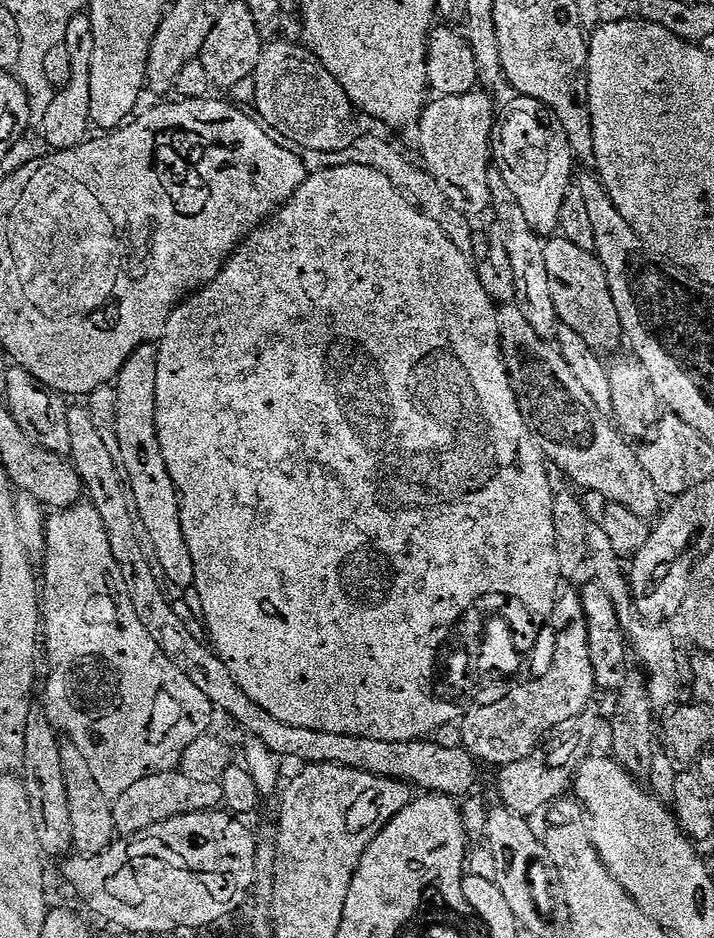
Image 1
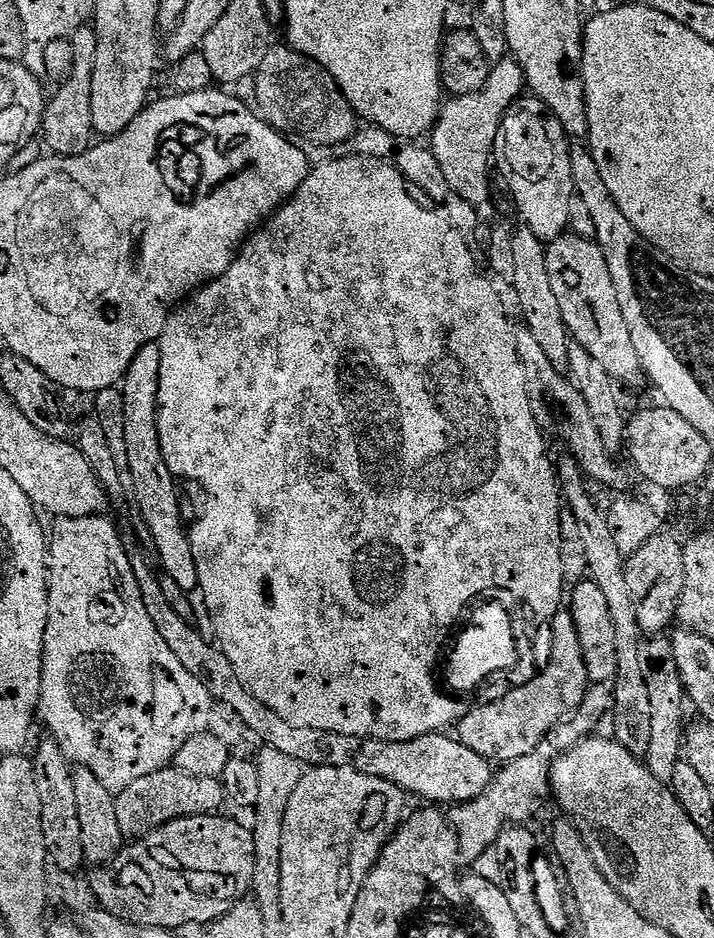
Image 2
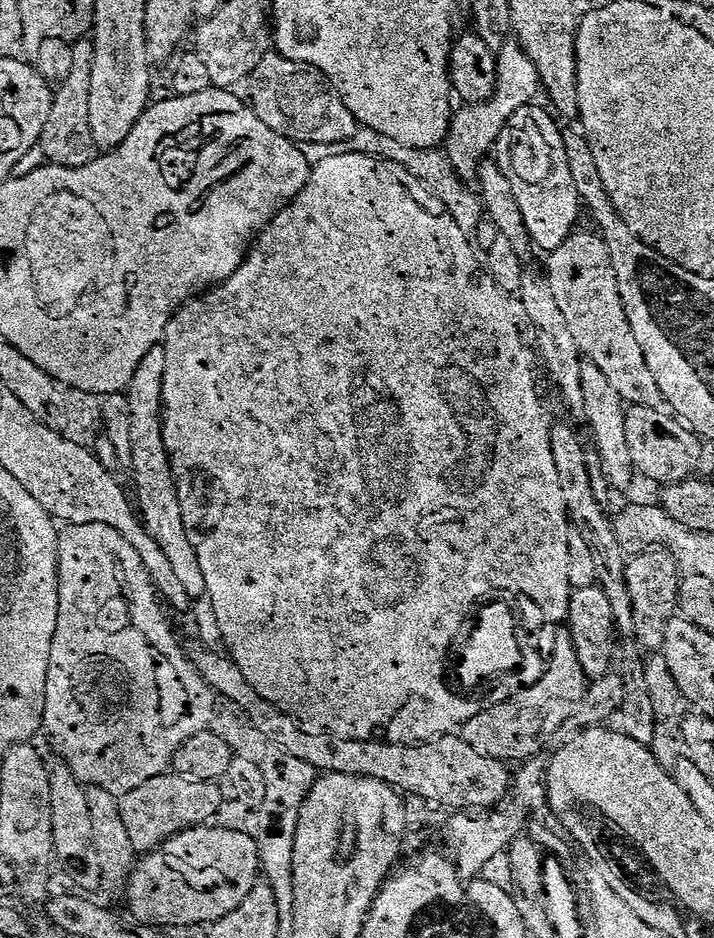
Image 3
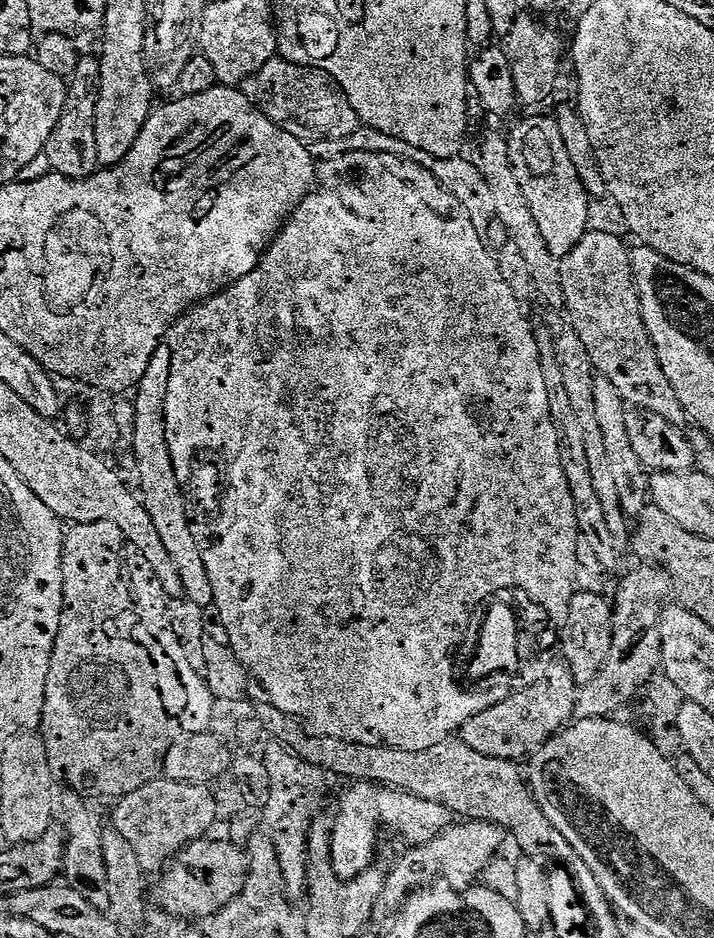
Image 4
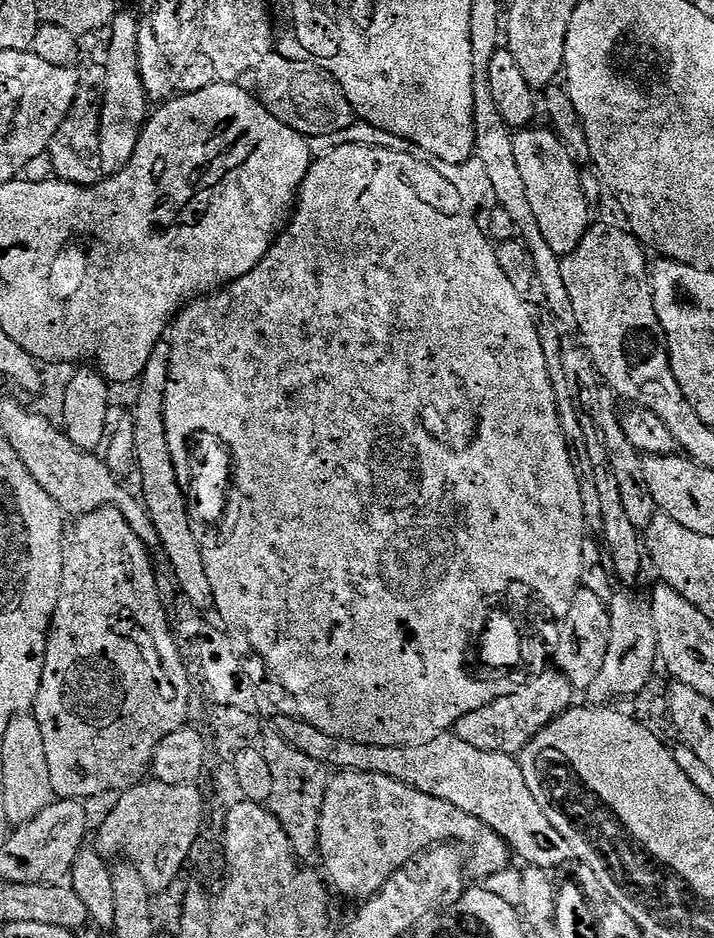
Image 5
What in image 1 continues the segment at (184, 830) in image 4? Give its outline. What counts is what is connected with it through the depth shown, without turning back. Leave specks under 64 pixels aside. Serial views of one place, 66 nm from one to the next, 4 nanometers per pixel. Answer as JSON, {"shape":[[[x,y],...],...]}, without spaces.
{"shape":[[[156,776],[149,780],[136,780],[123,795],[115,797],[112,806],[113,826],[120,834],[131,834],[151,824],[186,812],[207,812],[215,809],[226,792],[209,784],[195,784],[182,776]]]}

